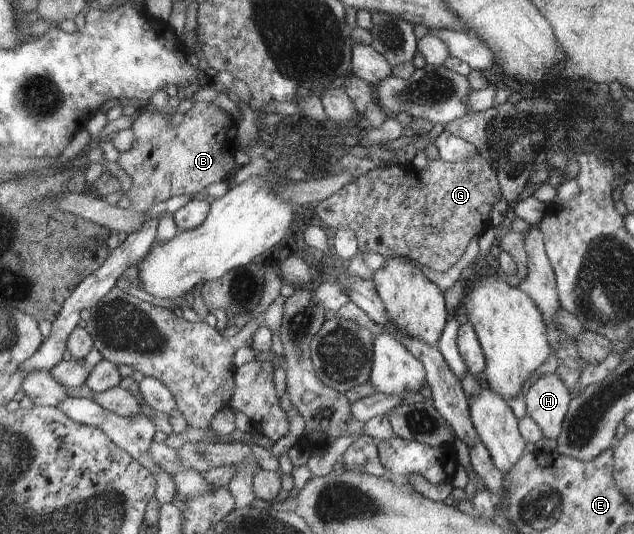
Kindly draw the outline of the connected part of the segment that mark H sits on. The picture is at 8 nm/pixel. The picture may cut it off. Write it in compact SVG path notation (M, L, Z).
M548 372L533 380L532 387L525 396L527 415L541 425L545 438L558 440L563 432L566 416L574 398L569 389L568 383L560 375Z

